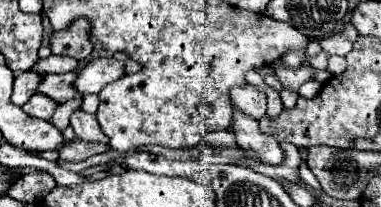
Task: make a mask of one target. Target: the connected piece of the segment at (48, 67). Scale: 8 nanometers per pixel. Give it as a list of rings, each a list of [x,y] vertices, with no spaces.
[[[50,55],[50,57],[46,57],[46,59],[38,59],[32,69],[42,71],[42,73],[68,73],[68,71],[76,69],[78,63],[80,63],[80,61],[76,61],[76,59],[72,59],[72,57]]]

